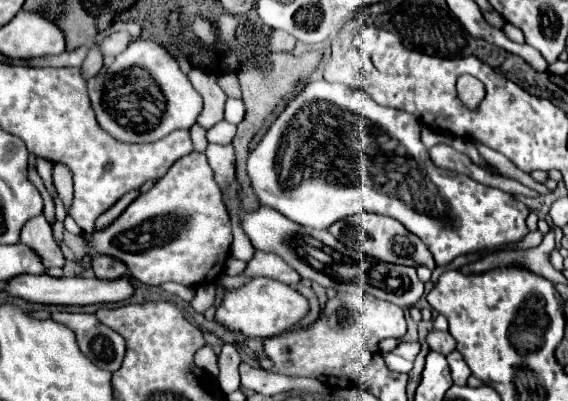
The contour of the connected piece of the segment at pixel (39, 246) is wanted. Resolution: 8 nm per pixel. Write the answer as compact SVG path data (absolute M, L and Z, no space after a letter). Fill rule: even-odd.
M42 214L32 218L30 222L26 222L26 226L22 228L20 242L30 246L40 256L46 270L50 270L54 266L64 266L64 256L62 256L60 248L56 246L54 238L52 238L52 228L44 220Z

